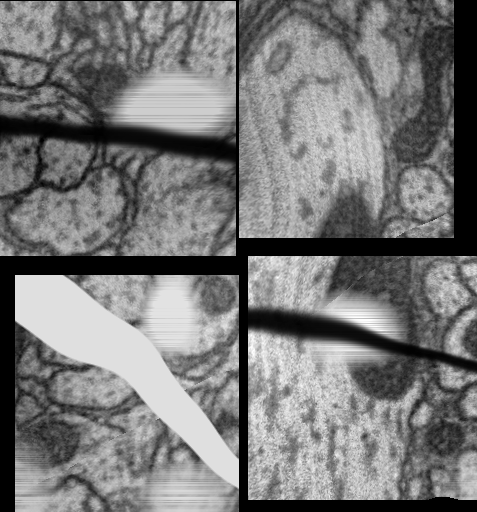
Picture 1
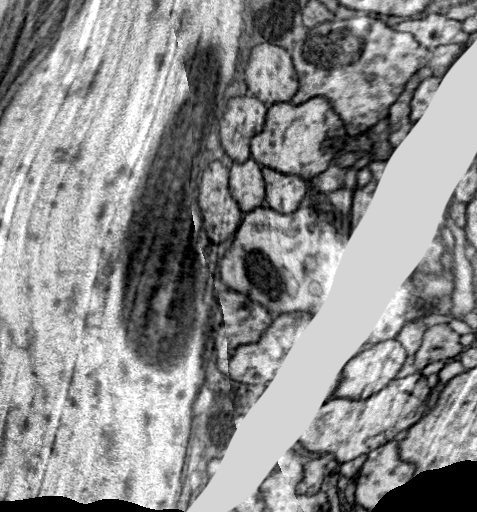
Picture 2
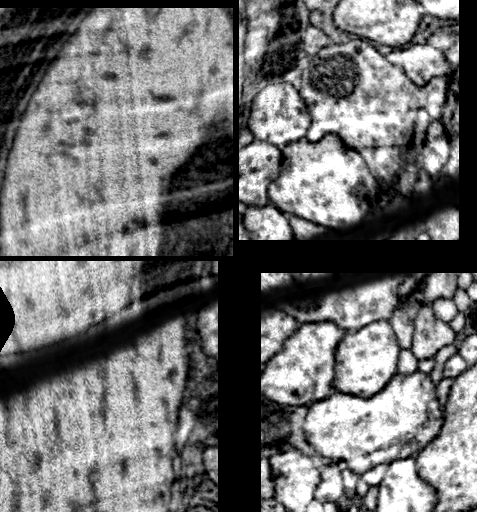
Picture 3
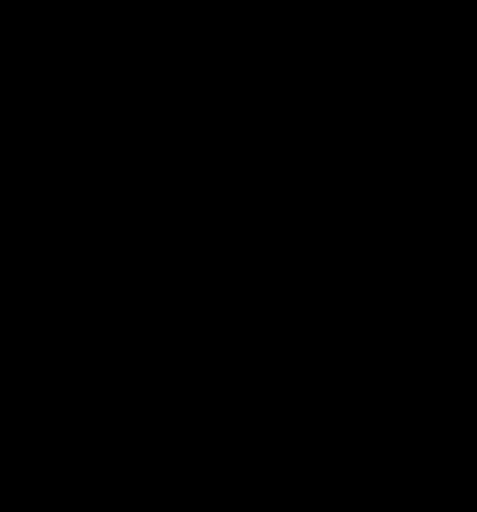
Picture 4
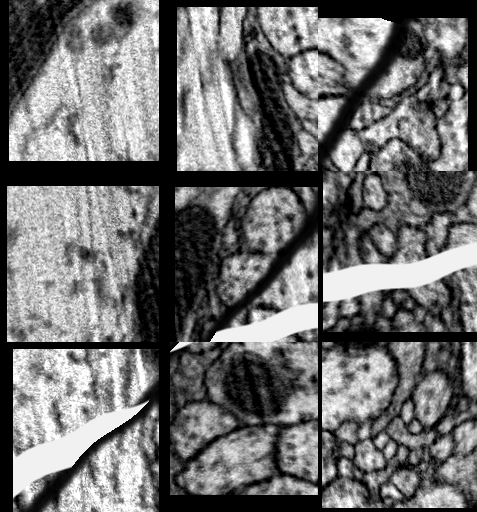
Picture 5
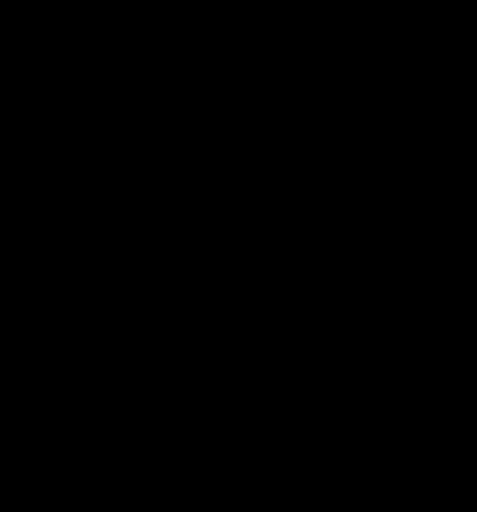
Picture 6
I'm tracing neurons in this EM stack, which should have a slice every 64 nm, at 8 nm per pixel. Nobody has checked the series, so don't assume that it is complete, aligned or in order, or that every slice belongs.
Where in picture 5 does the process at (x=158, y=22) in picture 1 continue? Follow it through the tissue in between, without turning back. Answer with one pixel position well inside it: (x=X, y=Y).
(x=383, y=238)

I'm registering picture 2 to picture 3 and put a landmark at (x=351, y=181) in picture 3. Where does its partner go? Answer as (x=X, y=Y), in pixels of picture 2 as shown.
(x=322, y=135)

